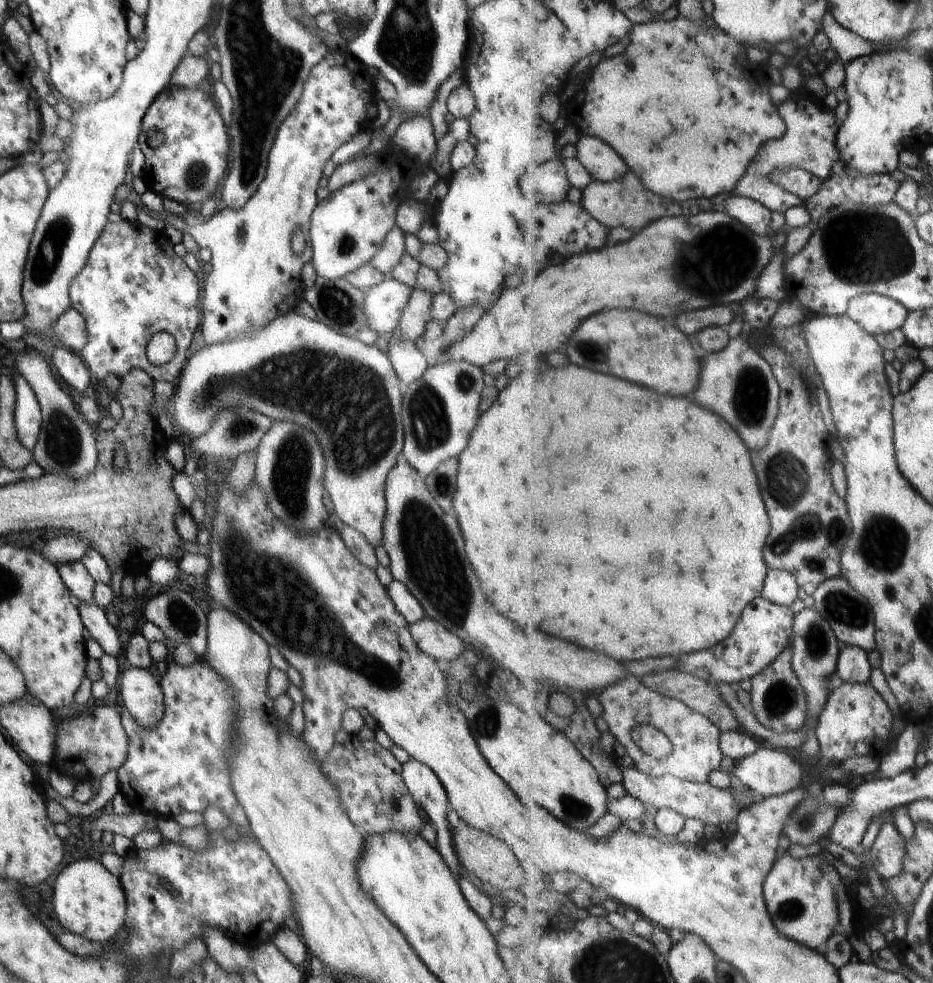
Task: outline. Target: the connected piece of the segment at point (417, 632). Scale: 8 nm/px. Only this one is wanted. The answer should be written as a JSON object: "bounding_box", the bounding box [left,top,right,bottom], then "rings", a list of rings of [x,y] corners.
{"bounding_box":[409,616,467,662],"rings":[[[427,616],[416,624],[409,624],[409,631],[415,640],[416,646],[424,654],[431,656],[438,662],[450,662],[450,660],[462,655],[462,652],[467,648],[465,642],[460,640],[458,636],[454,636],[442,624],[434,622]]]}

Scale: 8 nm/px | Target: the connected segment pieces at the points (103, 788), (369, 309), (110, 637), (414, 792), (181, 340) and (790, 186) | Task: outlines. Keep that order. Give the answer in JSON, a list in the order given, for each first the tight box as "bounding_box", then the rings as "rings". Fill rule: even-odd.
[{"bounding_box":[41,770,119,819],"rings":[[[110,770],[110,772],[106,772],[106,774],[100,778],[94,795],[88,803],[80,803],[72,797],[64,798],[56,793],[49,784],[41,784],[47,801],[52,798],[56,800],[56,802],[60,802],[70,816],[73,815],[80,819],[90,819],[91,817],[94,818],[101,814],[102,808],[108,804],[108,801],[113,800],[114,796],[119,795],[119,780],[116,770]]]},{"bounding_box":[362,278,413,336],"rings":[[[385,278],[384,282],[380,282],[378,286],[367,288],[364,291],[364,300],[362,300],[362,312],[367,318],[368,328],[375,332],[378,336],[390,336],[394,332],[394,328],[398,326],[398,320],[410,300],[413,289],[406,288],[402,282],[394,278]]]},{"bounding_box":[71,596,122,656],"rings":[[[73,596],[71,601],[78,608],[83,627],[91,633],[91,637],[101,644],[106,654],[118,656],[122,646],[116,633],[117,629],[110,624],[105,610],[95,604],[84,604]]]},{"bounding_box":[402,759,461,876],"rings":[[[410,759],[408,762],[405,762],[402,765],[402,778],[404,780],[404,784],[406,788],[408,788],[408,792],[410,792],[413,801],[417,804],[418,807],[422,808],[424,812],[426,812],[426,816],[428,816],[429,820],[436,826],[437,830],[437,844],[436,848],[438,852],[442,855],[444,862],[450,868],[452,874],[454,876],[461,876],[460,873],[460,862],[458,860],[458,856],[456,856],[454,844],[451,838],[451,830],[452,827],[448,823],[448,811],[450,809],[450,802],[448,800],[448,796],[446,794],[445,787],[442,786],[440,780],[432,769],[429,766],[426,766],[423,762],[420,762],[416,759]]]},{"bounding_box":[69,218,200,386],"rings":[[[124,218],[119,222],[108,221],[100,233],[100,238],[94,243],[82,272],[72,280],[69,296],[71,307],[82,315],[86,324],[88,342],[80,349],[79,356],[90,370],[94,382],[99,385],[112,374],[121,378],[133,368],[142,368],[154,380],[170,382],[173,386],[178,384],[192,355],[190,345],[194,340],[194,333],[200,326],[200,287],[196,274],[176,254],[174,245],[166,238],[164,230],[155,231],[140,222]],[[159,332],[166,332],[174,338],[176,352],[168,364],[154,366],[148,360],[146,348],[150,338]]]},{"bounding_box":[772,169,824,203],"rings":[[[790,169],[786,172],[778,170],[772,174],[772,180],[792,194],[803,198],[806,203],[808,200],[812,200],[824,186],[821,178],[811,175],[806,169]]]}]

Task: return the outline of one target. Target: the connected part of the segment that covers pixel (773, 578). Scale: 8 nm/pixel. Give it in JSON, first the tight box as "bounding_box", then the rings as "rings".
{"bounding_box":[763,568,800,607],"rings":[[[771,568],[763,595],[773,603],[791,607],[799,599],[798,590],[800,584],[795,573]]]}

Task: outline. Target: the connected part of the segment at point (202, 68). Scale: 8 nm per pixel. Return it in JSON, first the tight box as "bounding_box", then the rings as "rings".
{"bounding_box":[170,52,209,88],"rings":[[[187,52],[172,73],[170,83],[180,88],[204,87],[208,74],[209,63],[206,59]]]}

